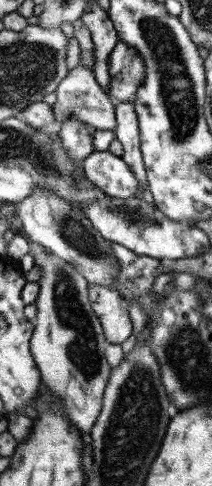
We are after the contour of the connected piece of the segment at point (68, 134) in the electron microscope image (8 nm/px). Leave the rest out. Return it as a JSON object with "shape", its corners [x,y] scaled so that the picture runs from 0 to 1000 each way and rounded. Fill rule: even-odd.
{"shape":[[[330,245],[302,253],[292,282],[311,315],[363,337],[401,335],[406,327],[458,313],[443,300],[443,282],[415,255],[358,245]]]}

